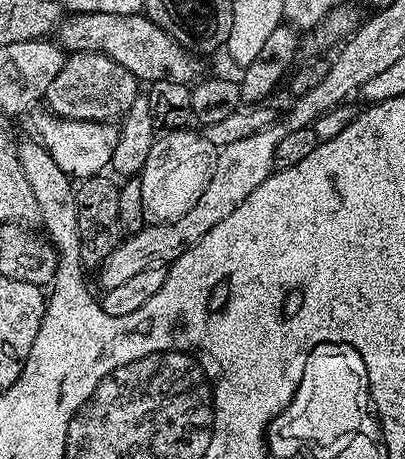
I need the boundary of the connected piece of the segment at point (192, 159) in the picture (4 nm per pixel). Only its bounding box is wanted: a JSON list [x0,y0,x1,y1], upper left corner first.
[139,127,218,224]

